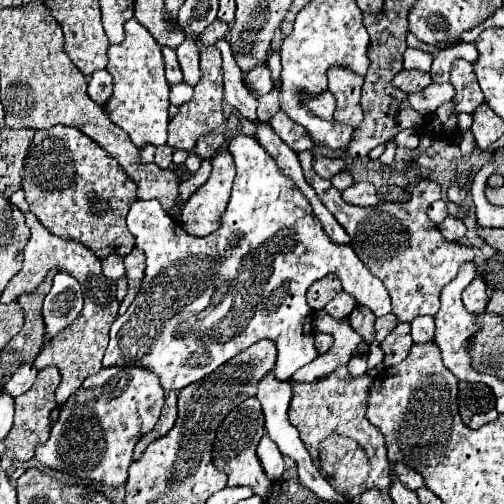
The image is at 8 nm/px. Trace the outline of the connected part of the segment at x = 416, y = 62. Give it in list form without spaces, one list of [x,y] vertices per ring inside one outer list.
[[[408,47],[403,54],[403,67],[407,70],[422,70],[429,72],[432,65],[432,54],[424,50]]]

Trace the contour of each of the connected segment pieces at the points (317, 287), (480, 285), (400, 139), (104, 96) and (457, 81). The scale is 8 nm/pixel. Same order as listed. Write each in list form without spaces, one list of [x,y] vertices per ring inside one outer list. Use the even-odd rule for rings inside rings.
[[[330,274],[330,276],[326,276],[326,278],[318,280],[318,282],[314,282],[314,284],[308,288],[308,294],[306,294],[308,306],[310,306],[312,310],[316,310],[316,312],[322,310],[340,290],[342,290],[340,280],[338,280],[334,274]]]
[[[472,280],[468,284],[468,288],[462,292],[462,302],[466,306],[466,310],[470,310],[470,314],[482,314],[488,302],[488,292],[486,292],[486,284],[484,280]]]
[[[402,130],[392,138],[392,142],[400,148],[414,150],[414,148],[418,148],[418,132],[416,130]]]
[[[106,69],[98,70],[92,74],[88,83],[88,94],[96,104],[104,104],[110,98],[113,90],[113,78]]]
[[[462,58],[452,62],[450,84],[456,90],[456,94],[452,98],[454,110],[470,112],[472,114],[484,102],[484,94],[482,94],[478,82],[476,82],[476,74],[474,74],[470,62],[466,62]]]

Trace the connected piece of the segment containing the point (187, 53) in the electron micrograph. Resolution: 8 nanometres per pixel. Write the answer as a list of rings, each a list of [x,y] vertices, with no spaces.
[[[184,40],[178,48],[176,48],[176,54],[178,54],[178,62],[180,62],[180,68],[182,68],[182,74],[184,74],[184,82],[190,84],[190,86],[196,86],[198,84],[198,78],[200,78],[200,68],[198,68],[198,46],[194,40]]]

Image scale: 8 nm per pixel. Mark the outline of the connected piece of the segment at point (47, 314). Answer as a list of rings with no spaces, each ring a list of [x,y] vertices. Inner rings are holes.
[[[58,272],[42,306],[42,318],[46,326],[44,342],[50,342],[54,336],[64,332],[77,318],[83,304],[82,288],[78,280],[66,272]]]

